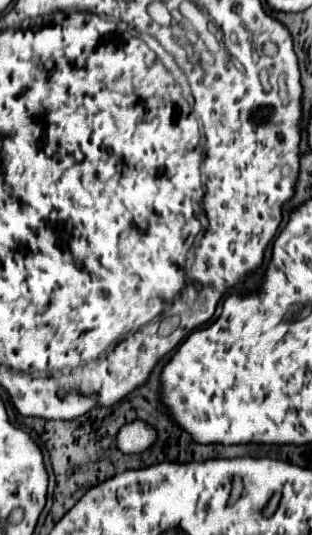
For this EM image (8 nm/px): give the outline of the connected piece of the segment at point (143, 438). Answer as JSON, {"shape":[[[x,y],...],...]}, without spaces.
{"shape":[[[128,423],[124,431],[120,431],[120,451],[144,451],[148,449],[148,443],[156,441],[156,431],[148,427],[146,423]]]}

